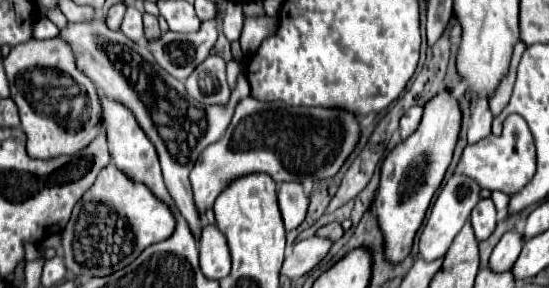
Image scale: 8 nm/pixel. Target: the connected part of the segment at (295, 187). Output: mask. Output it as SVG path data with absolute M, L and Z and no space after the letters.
M285 181L279 185L279 209L287 231L301 225L301 221L307 215L307 207L309 207L309 195L305 195L301 183Z

